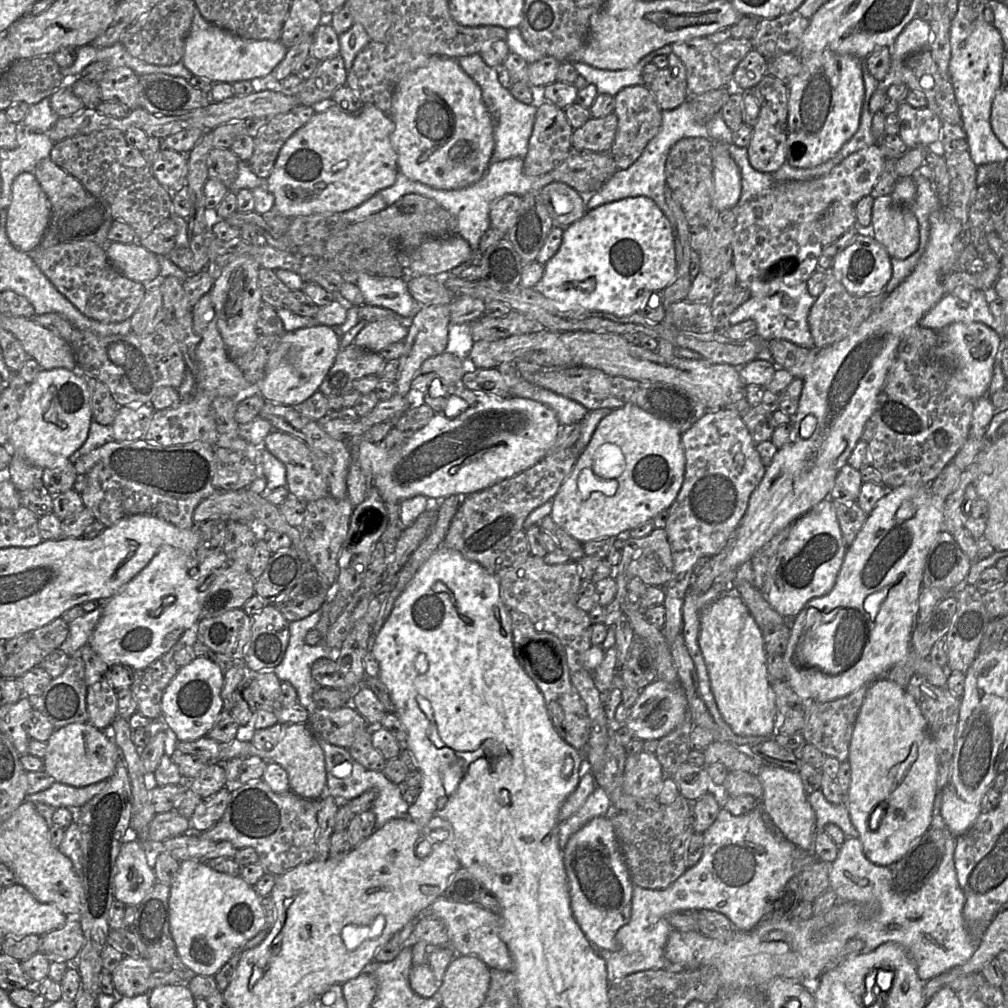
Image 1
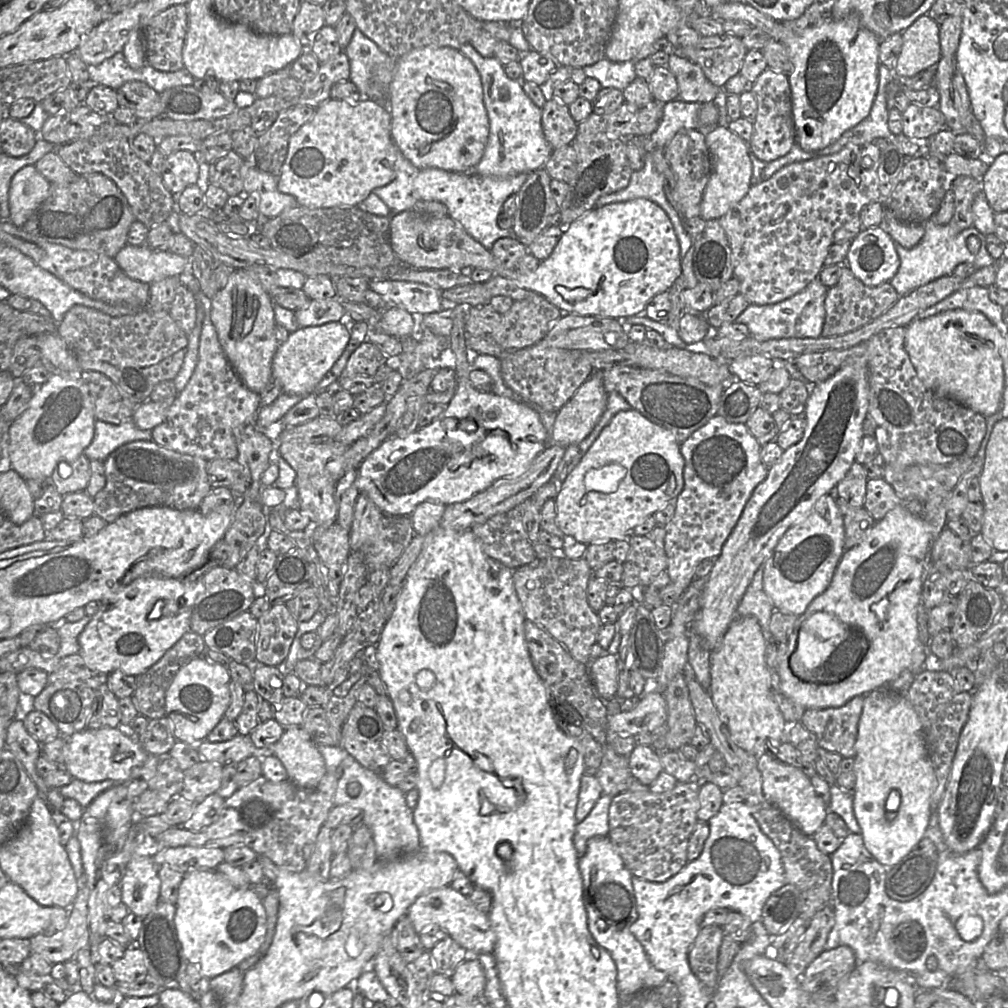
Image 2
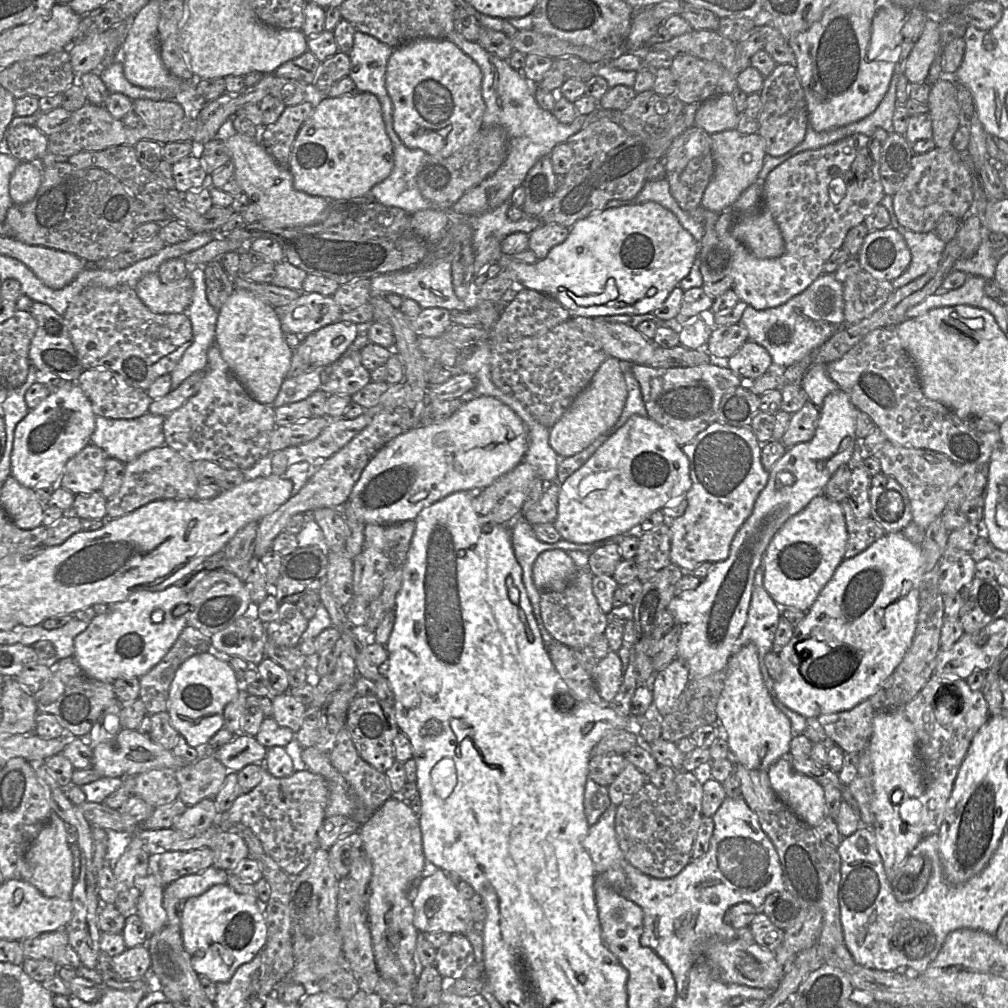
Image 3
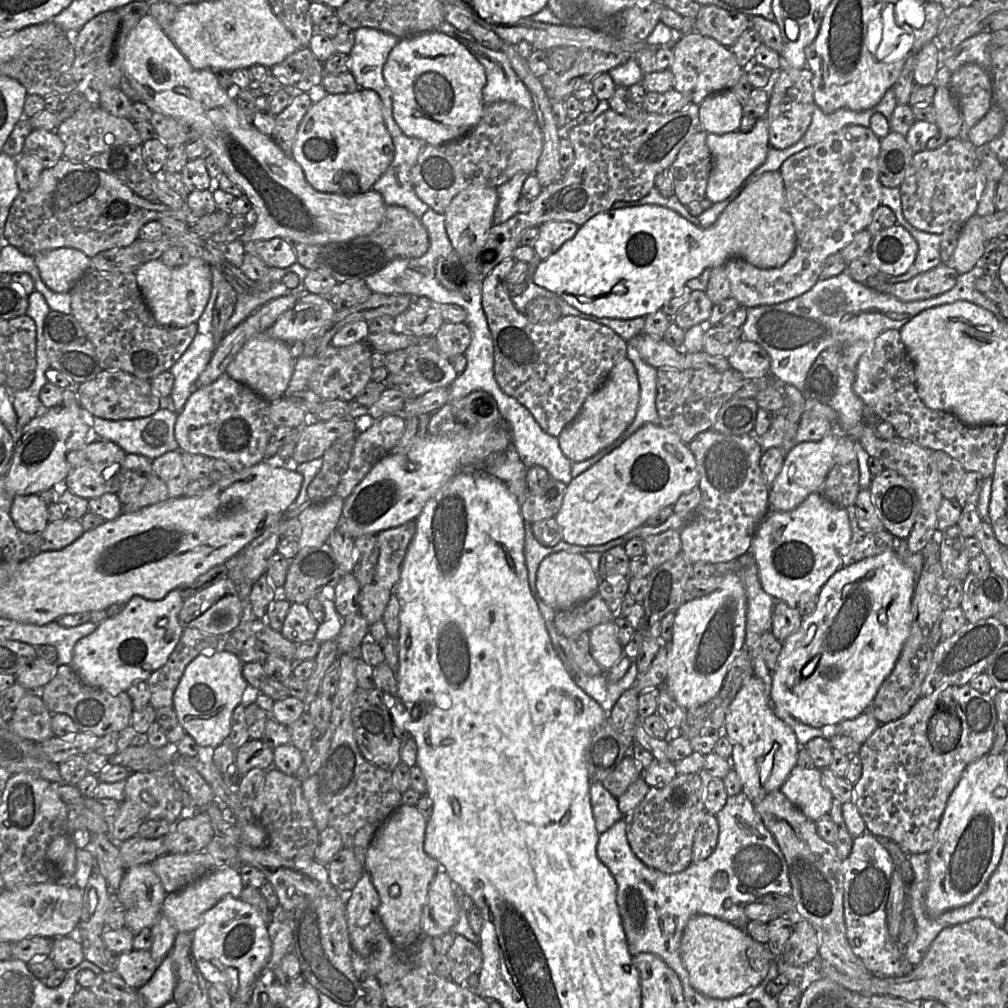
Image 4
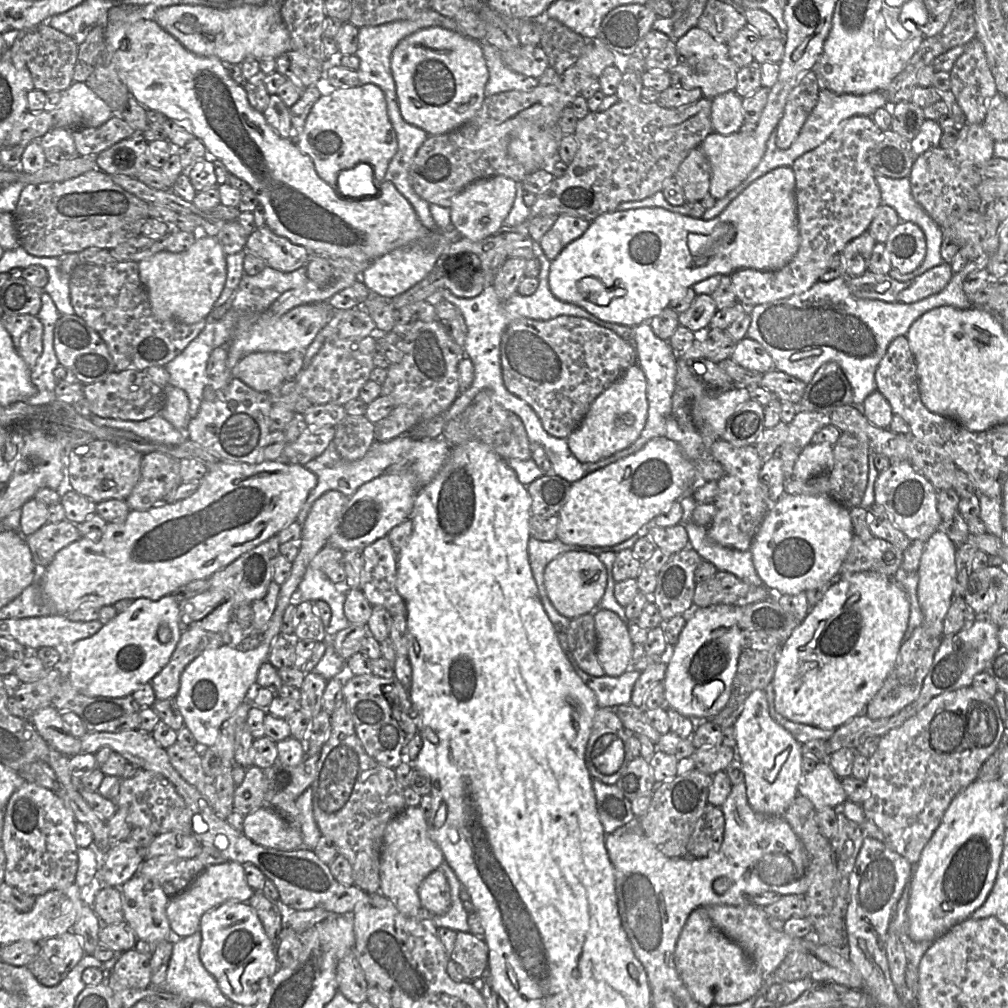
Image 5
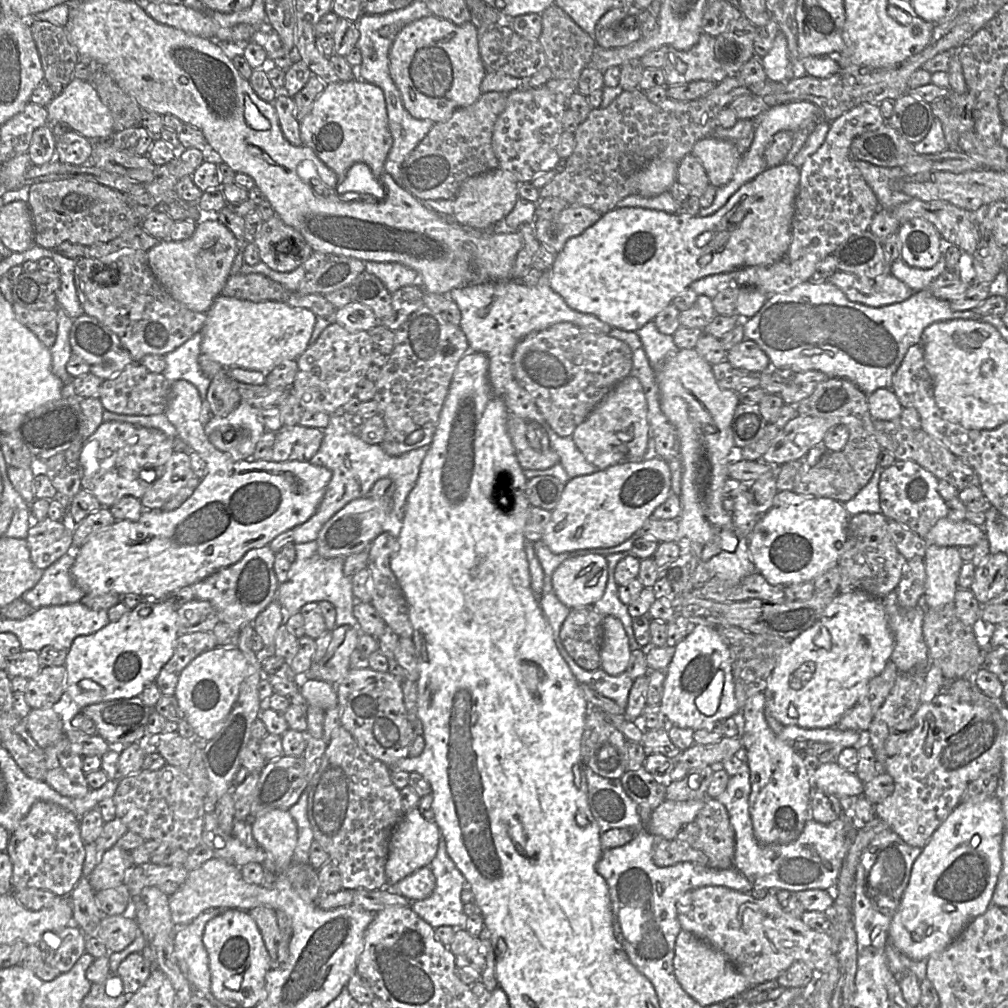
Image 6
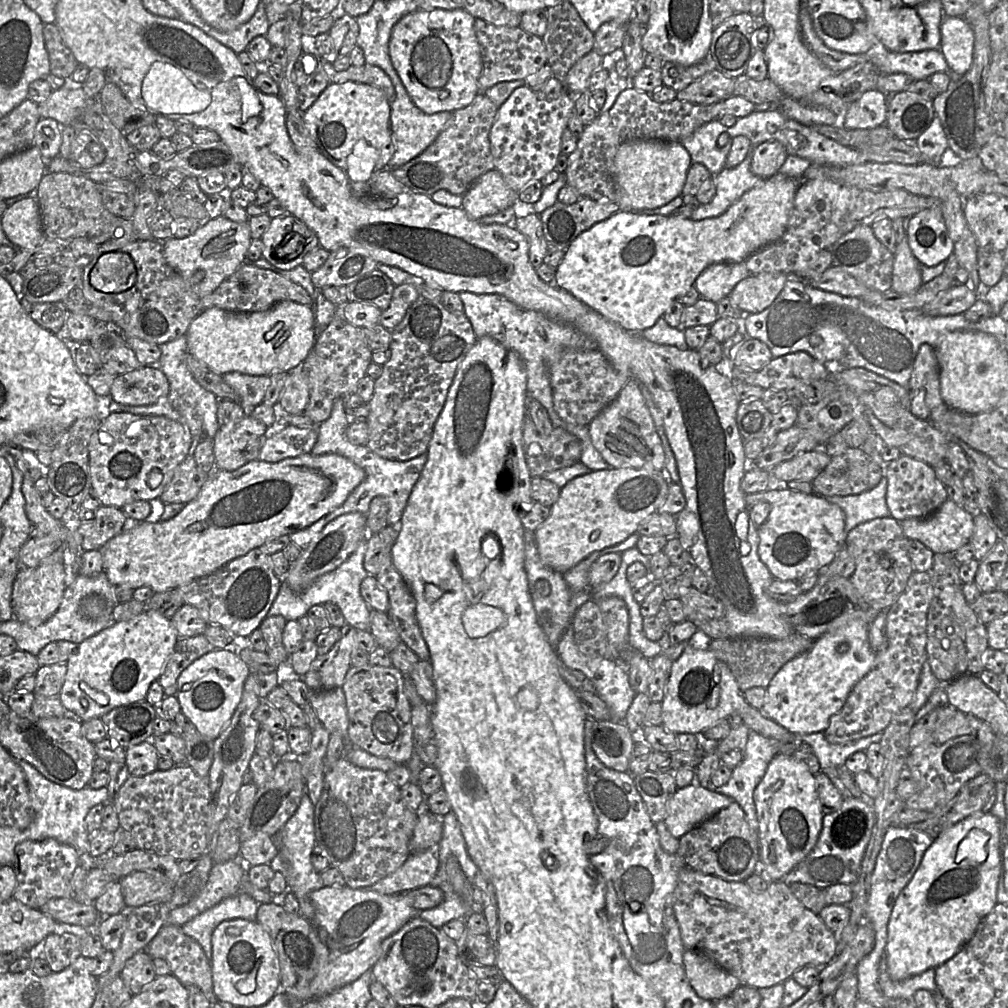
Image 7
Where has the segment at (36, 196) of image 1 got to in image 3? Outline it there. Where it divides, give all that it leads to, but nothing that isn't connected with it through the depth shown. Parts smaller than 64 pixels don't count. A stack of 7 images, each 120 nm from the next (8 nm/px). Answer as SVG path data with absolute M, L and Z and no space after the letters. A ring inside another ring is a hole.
M21 162L9 184L13 204L21 205L34 198L42 183L42 167L37 163Z

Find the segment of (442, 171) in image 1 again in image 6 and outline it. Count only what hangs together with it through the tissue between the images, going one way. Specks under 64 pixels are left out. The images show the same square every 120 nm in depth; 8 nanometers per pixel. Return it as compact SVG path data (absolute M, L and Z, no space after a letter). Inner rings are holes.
M429 15L406 25L396 36L389 52L389 67L405 108L417 119L431 119L435 123L449 119L460 108L475 103L482 95L481 83L486 75L480 55L478 29L474 21L456 25Z

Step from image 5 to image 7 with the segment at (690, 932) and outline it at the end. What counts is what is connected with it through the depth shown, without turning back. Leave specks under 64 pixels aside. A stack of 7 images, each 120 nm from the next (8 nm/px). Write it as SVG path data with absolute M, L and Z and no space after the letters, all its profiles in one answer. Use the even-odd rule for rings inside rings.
M698 950L684 951L683 966L691 987L704 1000L715 1001L729 996L740 986L736 977Z

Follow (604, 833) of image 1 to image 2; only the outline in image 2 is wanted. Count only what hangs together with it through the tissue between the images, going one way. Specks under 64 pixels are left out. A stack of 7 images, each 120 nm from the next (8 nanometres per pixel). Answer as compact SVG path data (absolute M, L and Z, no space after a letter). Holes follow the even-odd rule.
M609 837L590 838L585 853L579 857L578 867L583 881L588 929L596 943L609 952L616 965L621 1003L643 990L662 985L667 980L666 974L652 965L641 943L630 932L630 926L638 917L632 874Z

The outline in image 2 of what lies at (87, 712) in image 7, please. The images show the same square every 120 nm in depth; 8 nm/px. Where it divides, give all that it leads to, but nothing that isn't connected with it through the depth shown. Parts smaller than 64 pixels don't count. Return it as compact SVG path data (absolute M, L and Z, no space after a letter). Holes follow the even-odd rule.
M142 576L139 577L135 580L133 580L130 584L128 584L126 587L124 587L121 591L116 593L113 597L105 600L94 600L94 601L102 601L100 609L92 616L91 620L89 623L85 626L85 628L82 630L78 637L78 643L80 646L79 654L83 658L85 664L87 665L88 668L90 668L93 671L99 671L105 674L109 674L114 670L121 670L122 672L132 675L132 676L138 676L143 674L145 671L147 671L152 665L154 665L164 654L167 650L169 650L174 644L188 631L190 631L190 619L192 615L192 609L193 605L195 603L196 597L198 596L199 593L203 591L203 580L202 579L197 579L196 581L183 581L179 578L165 578L161 576Z

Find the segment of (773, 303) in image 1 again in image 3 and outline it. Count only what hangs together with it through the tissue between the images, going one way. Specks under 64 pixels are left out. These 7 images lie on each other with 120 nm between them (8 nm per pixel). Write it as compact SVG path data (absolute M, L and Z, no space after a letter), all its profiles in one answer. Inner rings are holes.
M822 273L804 291L780 306L757 310L748 305L743 312L739 324L747 329L749 340L763 346L769 352L772 362L786 368L815 352L844 327L843 283L837 281L834 274Z

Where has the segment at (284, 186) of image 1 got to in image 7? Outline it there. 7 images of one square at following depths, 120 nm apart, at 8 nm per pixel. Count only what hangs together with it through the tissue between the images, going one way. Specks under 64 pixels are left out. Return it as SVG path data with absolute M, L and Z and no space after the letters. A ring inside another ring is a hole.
M360 82L331 83L304 112L303 123L317 150L335 166L343 169L351 183L367 183L375 173L388 168L395 145L391 131L391 103L377 87Z

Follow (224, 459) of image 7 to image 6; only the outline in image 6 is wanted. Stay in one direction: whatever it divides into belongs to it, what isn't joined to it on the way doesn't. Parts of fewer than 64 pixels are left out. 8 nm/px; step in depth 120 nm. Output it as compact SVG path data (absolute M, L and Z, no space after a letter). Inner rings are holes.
M245 401L225 417L212 416L204 426L211 444L234 461L252 459L258 441L267 431L261 410Z

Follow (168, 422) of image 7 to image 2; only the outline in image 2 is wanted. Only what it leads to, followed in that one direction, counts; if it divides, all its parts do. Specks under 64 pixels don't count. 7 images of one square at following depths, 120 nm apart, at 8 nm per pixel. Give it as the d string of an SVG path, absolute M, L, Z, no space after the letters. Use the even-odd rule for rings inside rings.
M81 454L72 463L60 462L49 481L50 485L52 484L62 496L65 496L85 491L90 475L90 460Z

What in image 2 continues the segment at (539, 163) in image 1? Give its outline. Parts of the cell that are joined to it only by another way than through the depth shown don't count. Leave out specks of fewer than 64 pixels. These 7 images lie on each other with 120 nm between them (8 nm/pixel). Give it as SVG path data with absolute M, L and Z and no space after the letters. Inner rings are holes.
M554 98L547 100L542 107L542 128L544 136L553 150L571 145L577 135L578 123L569 112L569 106Z

